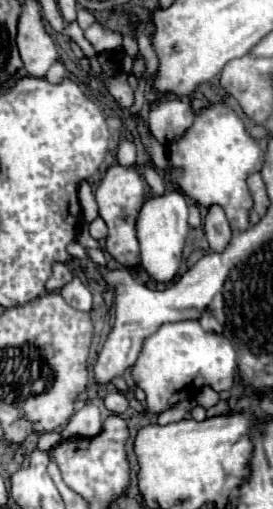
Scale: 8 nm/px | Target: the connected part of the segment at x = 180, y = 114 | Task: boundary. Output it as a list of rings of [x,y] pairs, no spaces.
[[[167,100],[167,102],[155,102],[149,112],[149,130],[153,138],[167,146],[181,138],[189,126],[195,122],[195,110],[191,102],[185,100]]]

